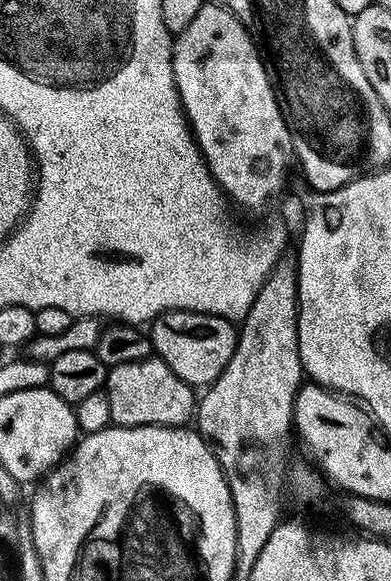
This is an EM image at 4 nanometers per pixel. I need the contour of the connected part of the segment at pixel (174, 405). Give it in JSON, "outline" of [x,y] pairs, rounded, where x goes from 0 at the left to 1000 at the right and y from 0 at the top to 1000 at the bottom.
{"outline":[[[402,611],[284,630],[263,671],[281,687],[286,731],[471,735],[494,723],[506,695],[494,664],[460,652]]]}

